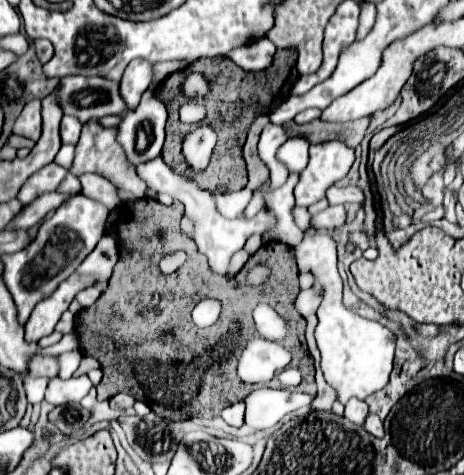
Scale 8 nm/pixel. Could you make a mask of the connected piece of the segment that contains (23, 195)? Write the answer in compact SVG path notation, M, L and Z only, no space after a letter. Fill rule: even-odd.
M51 162L51 164L47 164L45 168L41 168L39 172L35 172L35 176L31 176L31 178L23 184L23 188L21 188L21 192L19 192L17 198L21 200L21 204L29 204L29 202L35 200L41 192L55 190L55 188L63 182L63 178L65 178L67 174L69 174L67 168Z

